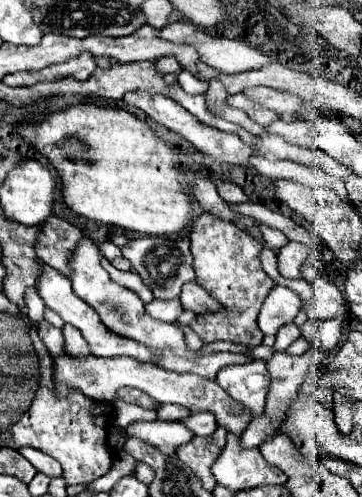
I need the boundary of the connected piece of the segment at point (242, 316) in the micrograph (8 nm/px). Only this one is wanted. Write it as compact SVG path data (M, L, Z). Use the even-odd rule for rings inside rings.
M203 213L193 223L189 239L197 285L201 285L205 291L211 291L213 297L225 307L221 313L205 313L197 317L191 323L191 329L203 339L203 343L233 341L241 345L259 345L263 333L257 329L257 315L269 289L275 285L275 281L261 267L259 255L263 243L247 235L235 223L217 219L211 213Z

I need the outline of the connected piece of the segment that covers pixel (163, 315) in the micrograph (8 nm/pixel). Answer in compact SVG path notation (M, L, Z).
M179 299L173 301L151 301L145 305L145 311L157 319L157 321L165 321L165 323L175 323L179 319L179 315L183 313Z

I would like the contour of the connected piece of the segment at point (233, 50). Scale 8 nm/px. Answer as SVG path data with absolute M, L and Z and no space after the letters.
M177 21L177 23L171 23L167 25L165 29L157 31L157 37L161 39L167 39L167 41L173 41L173 43L187 43L187 45L193 45L199 55L201 55L201 61L219 69L221 73L243 73L243 71L253 71L253 69L263 69L271 63L277 63L277 59L273 55L267 55L263 53L261 49L255 49L243 41L231 41L231 39L225 39L225 37L213 37L213 35L207 35L205 31L197 29L193 23L185 23L185 21Z

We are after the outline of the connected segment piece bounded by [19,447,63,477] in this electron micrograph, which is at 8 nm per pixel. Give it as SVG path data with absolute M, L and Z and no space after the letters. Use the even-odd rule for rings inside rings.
M23 447L23 449L19 449L19 453L21 453L37 471L41 471L41 473L45 473L45 475L49 475L49 477L61 477L63 469L61 469L61 465L59 465L51 455L47 455L47 453L35 453L35 449L31 449L31 447Z

